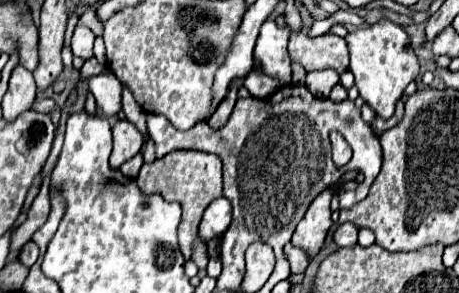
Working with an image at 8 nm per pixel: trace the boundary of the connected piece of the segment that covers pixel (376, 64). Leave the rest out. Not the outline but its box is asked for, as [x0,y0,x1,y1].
[345,19,419,119]

